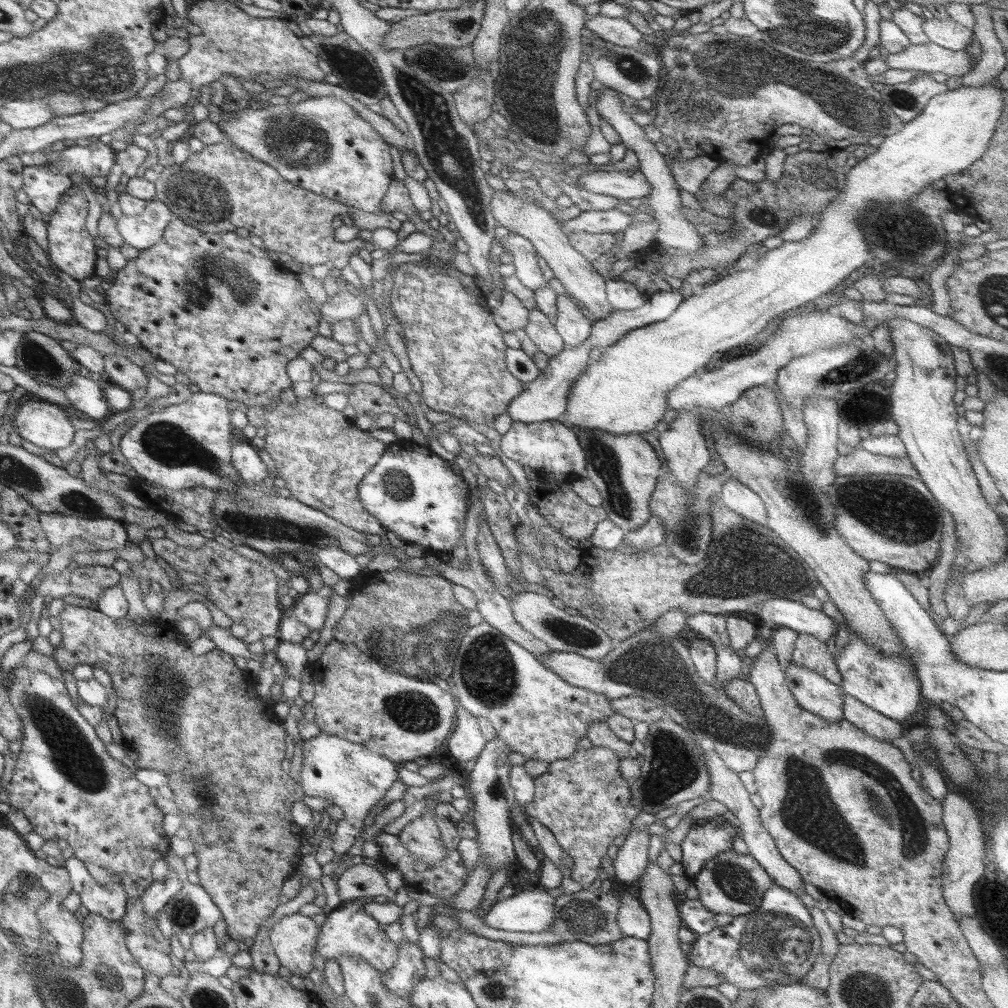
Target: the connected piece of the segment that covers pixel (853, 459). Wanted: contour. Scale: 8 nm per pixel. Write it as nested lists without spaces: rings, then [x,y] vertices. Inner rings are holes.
[[[855,448],[847,456],[837,456],[833,462],[835,476],[869,476],[869,474],[885,474],[885,476],[905,476],[919,480],[917,470],[907,458],[887,458],[871,454],[863,448]]]

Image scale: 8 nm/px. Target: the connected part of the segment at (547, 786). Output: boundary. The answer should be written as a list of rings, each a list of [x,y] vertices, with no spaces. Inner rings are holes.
[[[593,746],[593,748],[577,748],[575,754],[569,758],[559,758],[555,762],[549,762],[547,772],[535,778],[535,794],[529,804],[523,806],[523,812],[529,816],[529,820],[537,820],[561,846],[563,852],[567,852],[573,860],[571,866],[571,880],[577,882],[583,890],[591,890],[591,882],[597,878],[597,870],[601,868],[601,858],[605,858],[607,846],[613,844],[617,836],[627,836],[631,830],[631,822],[643,812],[639,806],[631,804],[631,790],[629,782],[619,772],[621,756],[605,746]]]

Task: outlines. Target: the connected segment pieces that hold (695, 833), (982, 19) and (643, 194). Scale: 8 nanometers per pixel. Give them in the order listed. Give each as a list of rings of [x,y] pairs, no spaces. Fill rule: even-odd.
[[[699,822],[695,828],[691,828],[681,842],[681,866],[685,870],[685,878],[695,878],[707,860],[731,850],[735,836],[737,828],[733,822],[727,822],[725,826]]]
[[[973,4],[971,6],[975,24],[971,28],[975,40],[979,42],[981,56],[973,64],[973,68],[963,74],[957,82],[961,84],[959,88],[981,88],[981,86],[991,86],[997,84],[997,76],[1005,72],[1007,60],[1003,58],[1003,46],[995,36],[993,30],[993,20],[991,20],[991,8],[987,4]]]
[[[639,170],[625,172],[589,172],[583,174],[577,184],[587,192],[611,196],[619,202],[643,202],[651,194],[651,184]]]

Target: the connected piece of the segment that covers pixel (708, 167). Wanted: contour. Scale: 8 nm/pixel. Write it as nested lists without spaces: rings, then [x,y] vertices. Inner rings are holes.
[[[691,158],[691,160],[671,160],[671,174],[675,178],[675,184],[689,194],[699,192],[705,178],[719,166],[713,158]]]

